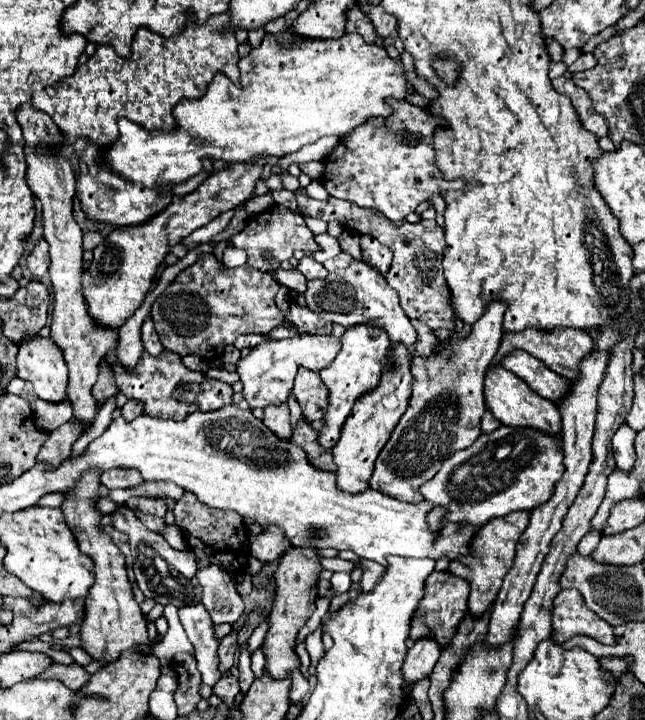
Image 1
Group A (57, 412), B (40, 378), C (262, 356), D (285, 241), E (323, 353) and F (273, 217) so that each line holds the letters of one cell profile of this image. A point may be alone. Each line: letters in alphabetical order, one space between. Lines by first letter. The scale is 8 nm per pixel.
A
B
C E
D F

